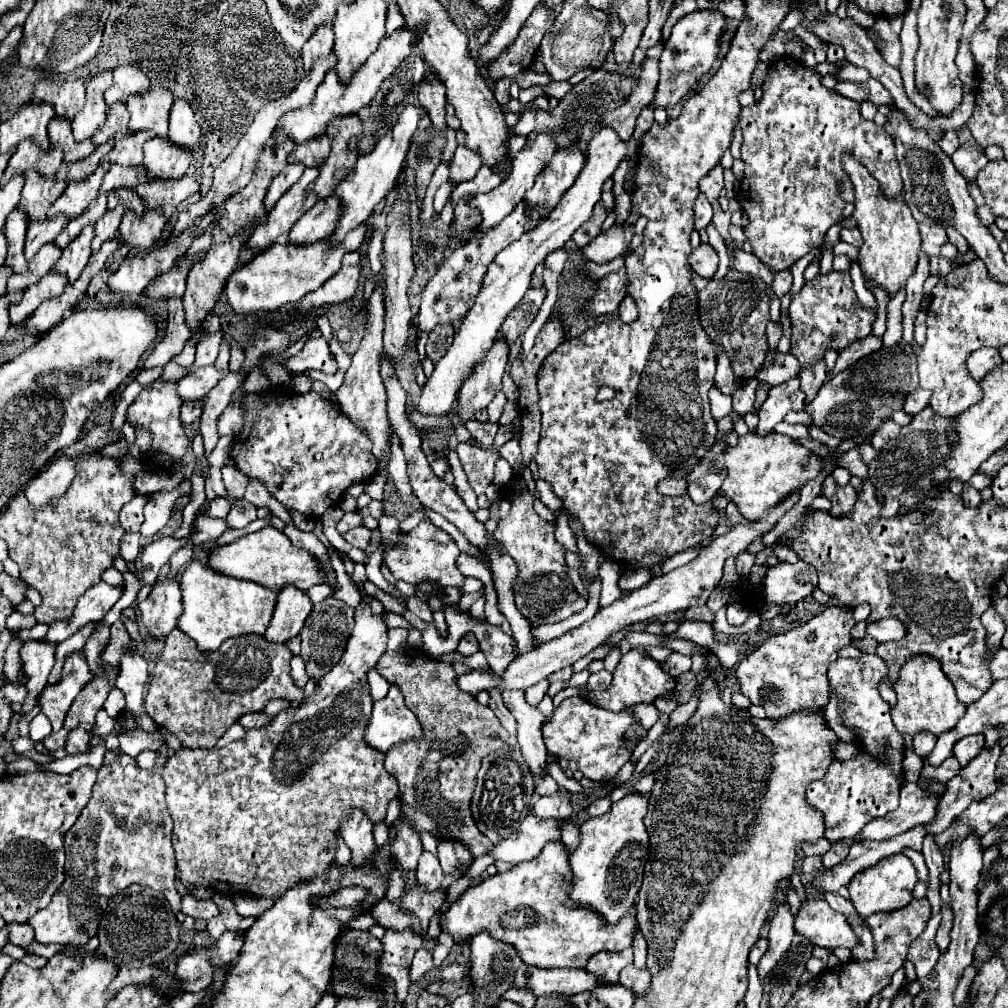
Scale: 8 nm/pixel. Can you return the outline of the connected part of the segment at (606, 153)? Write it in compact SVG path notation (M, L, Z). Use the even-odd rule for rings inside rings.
M600 123L600 129L594 131L594 135L588 143L588 161L586 161L584 169L580 171L574 187L570 187L570 191L566 191L566 195L558 201L558 207L554 207L554 211L550 211L550 215L536 229L528 231L518 241L514 241L510 247L500 251L498 257L494 259L494 263L488 267L482 289L478 293L478 297L474 299L470 311L462 319L452 347L436 363L434 373L428 377L428 381L422 389L422 397L420 397L420 413L422 415L446 415L450 411L450 407L458 399L458 391L460 391L462 383L470 377L474 365L478 361L482 361L486 351L490 349L492 339L498 333L498 327L504 323L506 315L510 315L510 311L520 303L520 299L528 291L530 275L532 275L534 267L538 263L542 263L548 253L562 249L572 239L572 233L590 219L594 205L600 201L604 181L608 177L612 177L612 173L616 171L616 167L620 165L620 161L625 156L633 158L637 154L638 143L633 137L628 142L620 141L616 131L612 131L610 127Z

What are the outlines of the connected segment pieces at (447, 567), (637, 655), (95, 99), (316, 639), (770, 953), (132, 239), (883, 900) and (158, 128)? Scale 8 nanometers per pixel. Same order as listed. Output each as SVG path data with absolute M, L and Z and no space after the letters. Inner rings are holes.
M422 519L398 545L394 545L384 553L384 563L388 565L388 569L396 579L412 585L420 585L424 581L440 581L442 587L448 587L448 585L462 587L464 575L456 569L458 555L460 555L460 549L454 543L454 539L442 529L438 529L436 525L432 525L428 519Z
M634 647L630 653L622 656L616 670L613 672L612 683L606 691L592 691L588 695L588 699L602 707L602 709L610 709L610 711L622 711L634 703L652 703L656 697L666 695L670 691L674 691L674 677L668 675L658 661L650 659L644 655L642 647ZM630 675L630 677L628 677Z
M102 71L94 75L86 83L86 105L84 109L72 119L72 131L76 141L84 141L96 133L98 127L102 127L106 119L106 101L104 91L112 83L112 71Z
M334 595L324 599L322 603L316 603L300 631L300 637L302 637L302 651L300 651L300 657L304 659L306 663L306 673L312 681L320 681L322 675L326 675L326 671L330 671L338 659L342 657L340 653L344 651L342 649L342 635L348 635L354 627L354 609L348 607L344 601L338 601Z
M784 901L776 907L774 917L768 925L768 935L766 935L768 951L762 955L758 963L758 973L762 979L768 979L778 959L788 951L792 937L794 937L794 915L790 913L790 905Z
M146 207L142 217L138 217L134 211L126 211L120 223L120 235L122 241L130 247L150 249L158 241L164 225L166 217L162 215L162 211L150 211Z
M892 855L892 857L886 857L882 859L882 863L870 867L868 871L862 871L858 873L850 885L848 885L848 891L850 891L850 901L854 905L854 909L866 919L868 915L872 913L882 913L882 911L896 911L896 909L902 909L906 907L910 901L912 901L912 889L916 885L918 877L916 877L916 869L912 865L912 861L906 857L906 855Z
M150 89L146 95L130 95L130 133L140 129L152 129L156 135L168 135L168 115L172 107L172 95L166 89Z

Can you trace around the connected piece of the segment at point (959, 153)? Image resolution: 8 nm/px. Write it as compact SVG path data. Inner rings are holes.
M966 145L960 146L951 156L952 162L956 165L956 169L968 177L970 181L974 181L976 173L988 163L984 153L978 153L977 150L968 148Z

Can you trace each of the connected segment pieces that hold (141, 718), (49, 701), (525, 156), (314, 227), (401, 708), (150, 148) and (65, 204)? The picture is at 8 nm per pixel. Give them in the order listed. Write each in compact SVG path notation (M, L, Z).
M130 641L122 659L116 679L116 687L126 695L126 707L132 715L138 717L138 727L144 731L156 731L158 725L146 715L144 709L144 687L148 681L148 665L138 655L136 641Z
M74 651L62 669L62 681L56 685L46 687L40 693L40 707L42 713L50 719L52 723L52 731L60 731L64 717L72 705L72 701L76 699L76 695L84 689L84 685L92 679L90 669L86 665L86 659L82 657L80 651Z
M540 133L540 135L534 139L534 143L526 145L526 147L516 155L516 159L512 161L512 173L508 175L508 179L506 179L502 185L498 185L496 189L492 189L492 191L488 191L488 193L484 193L484 195L476 195L474 199L470 199L470 205L482 211L482 223L480 223L480 227L478 227L476 231L490 229L490 227L498 225L506 215L510 215L510 211L524 199L524 193L534 185L536 175L542 171L542 167L546 167L546 163L552 159L552 155L554 155L556 149L558 149L558 147L556 147L552 135L550 135L550 133Z
M336 195L320 199L290 229L290 243L308 245L328 237L334 231L334 223L338 223L338 215L342 215L342 203Z
M392 685L382 701L374 703L370 723L366 725L366 743L376 751L386 753L394 743L420 739L422 727L416 715L404 705L402 691Z
M154 137L144 143L144 169L150 177L182 177L192 161L192 151L182 151L174 147L170 139Z
M100 163L98 169L94 171L94 175L90 175L90 179L82 179L80 183L68 183L66 191L50 207L48 217L56 217L60 213L70 219L78 217L98 197L98 189L100 189L100 183L102 183L102 177L106 171L108 171L108 165Z

